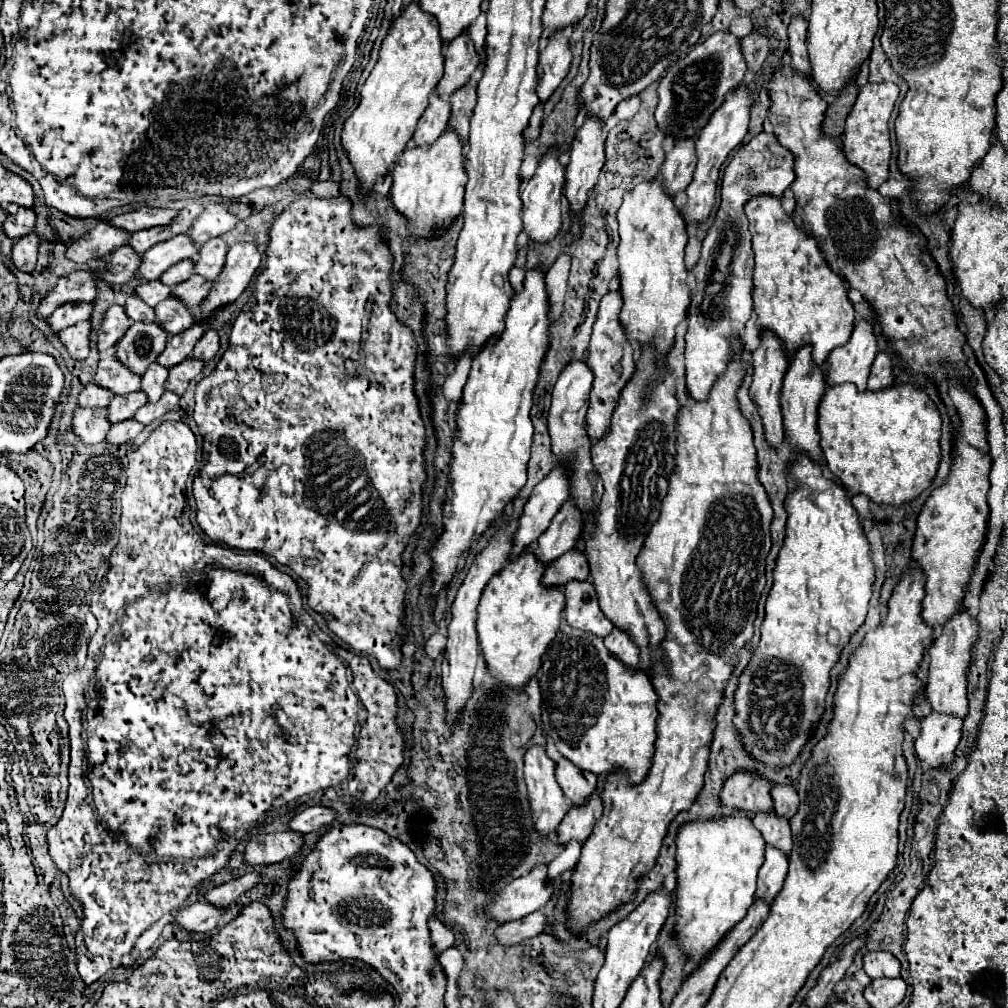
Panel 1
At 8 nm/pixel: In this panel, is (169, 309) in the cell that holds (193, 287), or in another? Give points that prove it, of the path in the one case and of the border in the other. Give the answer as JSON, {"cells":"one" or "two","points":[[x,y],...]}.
{"cells":"two","points":[[171,296],[175,297],[175,299],[178,299],[179,301],[182,301],[183,305],[186,305],[187,309],[190,309],[193,313]]}

